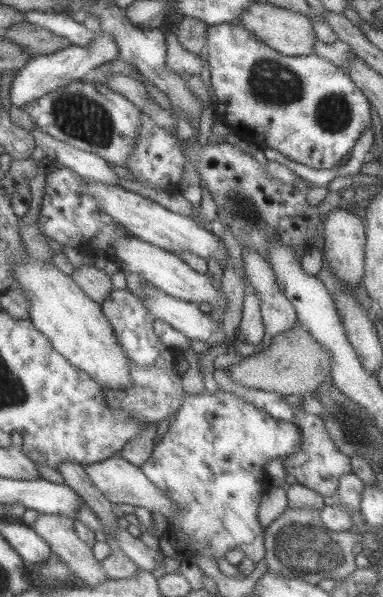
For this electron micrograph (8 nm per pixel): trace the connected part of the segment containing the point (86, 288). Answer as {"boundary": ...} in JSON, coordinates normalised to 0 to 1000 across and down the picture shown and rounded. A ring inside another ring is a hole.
{"boundary":[[[206,444],[185,454],[183,464],[204,474],[235,503],[258,511],[292,484],[287,462],[245,446]]]}

